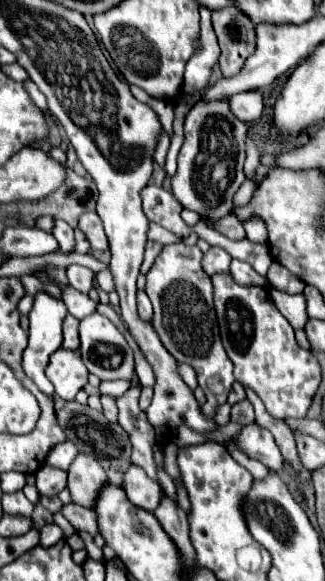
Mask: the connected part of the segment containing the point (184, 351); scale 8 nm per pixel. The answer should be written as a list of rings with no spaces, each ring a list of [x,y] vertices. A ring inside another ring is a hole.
[[[168,244],[162,248],[154,266],[146,274],[146,294],[152,302],[152,326],[158,332],[162,344],[178,362],[188,362],[196,374],[198,384],[206,394],[206,403],[202,406],[206,416],[214,416],[216,406],[226,402],[230,386],[234,382],[232,376],[232,360],[226,356],[220,328],[214,310],[214,286],[212,278],[202,270],[202,252],[196,246],[186,244]],[[186,286],[194,286],[196,296],[184,302]]]

